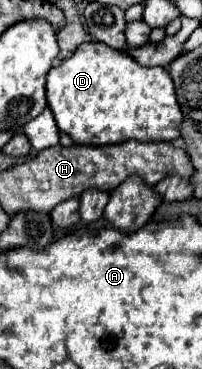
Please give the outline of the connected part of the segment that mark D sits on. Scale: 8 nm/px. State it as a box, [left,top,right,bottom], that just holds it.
[47,42,183,146]

